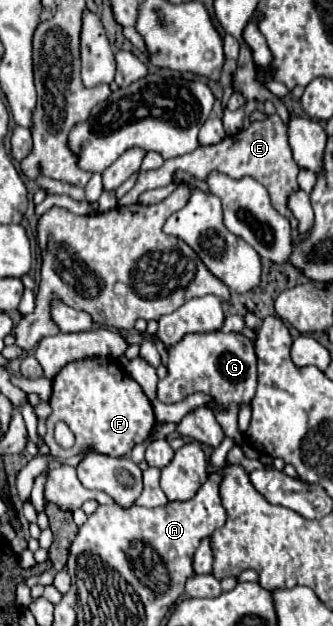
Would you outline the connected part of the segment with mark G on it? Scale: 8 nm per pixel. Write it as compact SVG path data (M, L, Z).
M195 332L185 334L175 346L169 346L167 360L167 378L159 380L159 400L165 404L175 404L187 398L193 392L211 394L217 404L223 408L215 410L219 424L227 438L237 446L243 444L243 434L237 426L237 412L241 402L251 402L257 388L257 356L255 342L243 334L225 334L217 332Z

